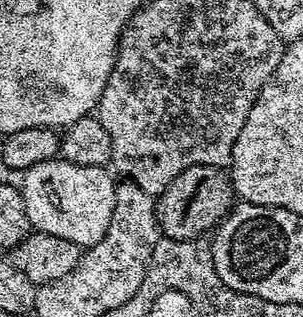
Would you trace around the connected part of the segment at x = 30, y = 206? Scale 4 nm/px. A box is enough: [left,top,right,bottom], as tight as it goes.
[22,159,117,247]

